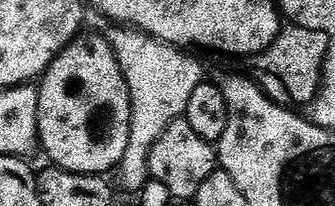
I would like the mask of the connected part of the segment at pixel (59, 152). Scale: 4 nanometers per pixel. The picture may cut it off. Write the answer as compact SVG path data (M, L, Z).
M103 35L76 36L75 41L63 49L43 73L38 90L39 143L42 151L47 151L47 156L51 159L48 161L54 167L94 176L110 173L110 168L111 171L118 169L125 154L125 146L129 146L131 99L125 74L117 62L117 54L113 54L109 42Z

